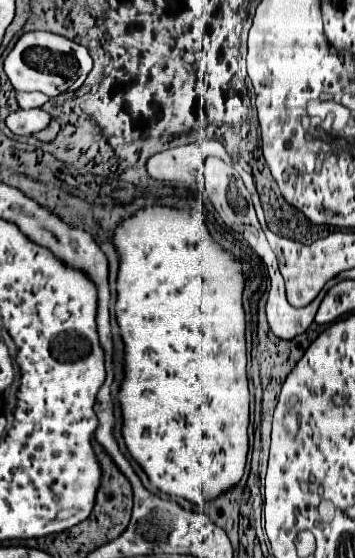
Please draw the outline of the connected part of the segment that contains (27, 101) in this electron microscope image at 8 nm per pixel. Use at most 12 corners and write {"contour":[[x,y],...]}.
{"contour":[[19,92],[21,108],[41,108],[49,98],[41,92]]}

